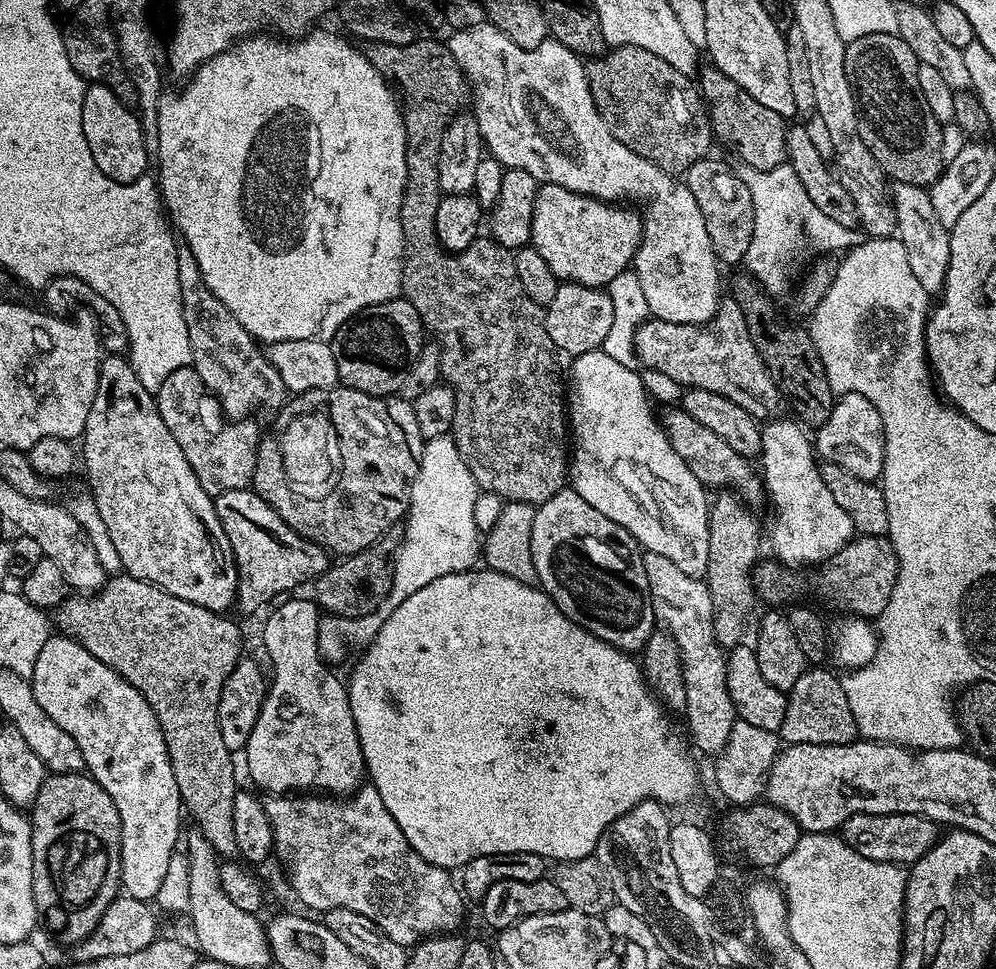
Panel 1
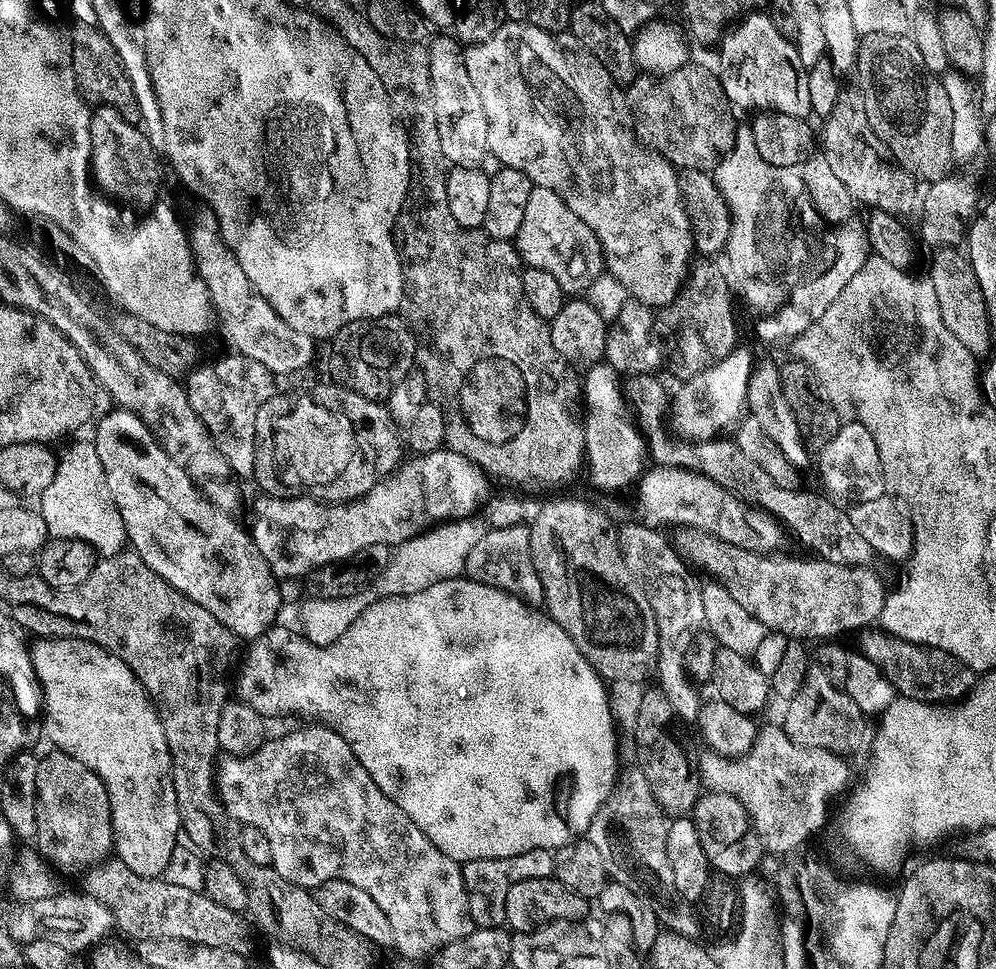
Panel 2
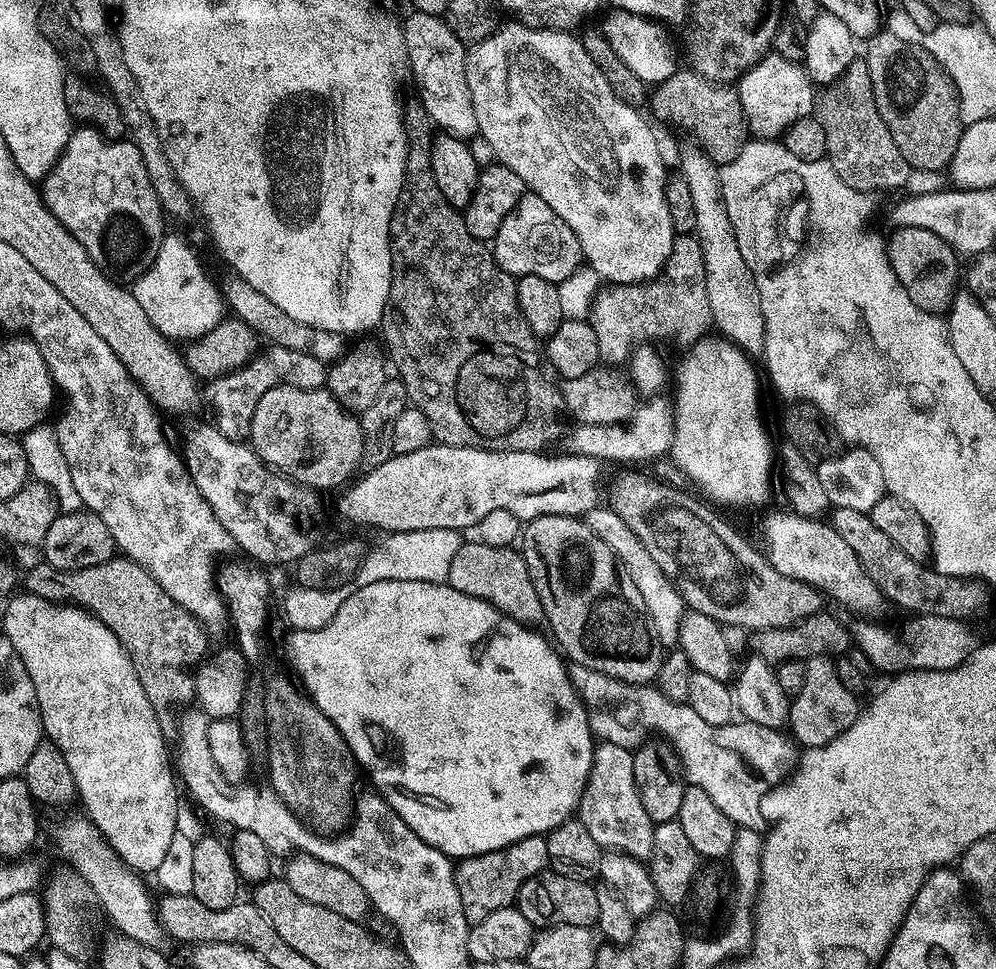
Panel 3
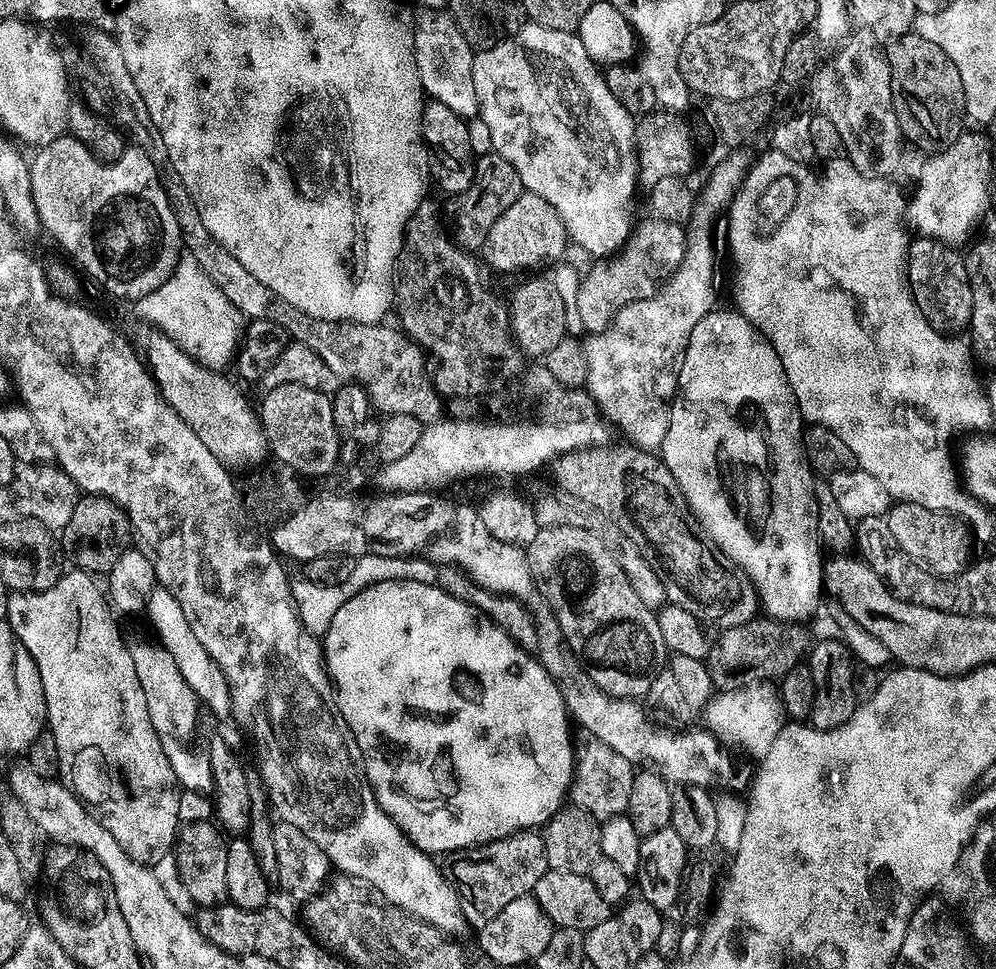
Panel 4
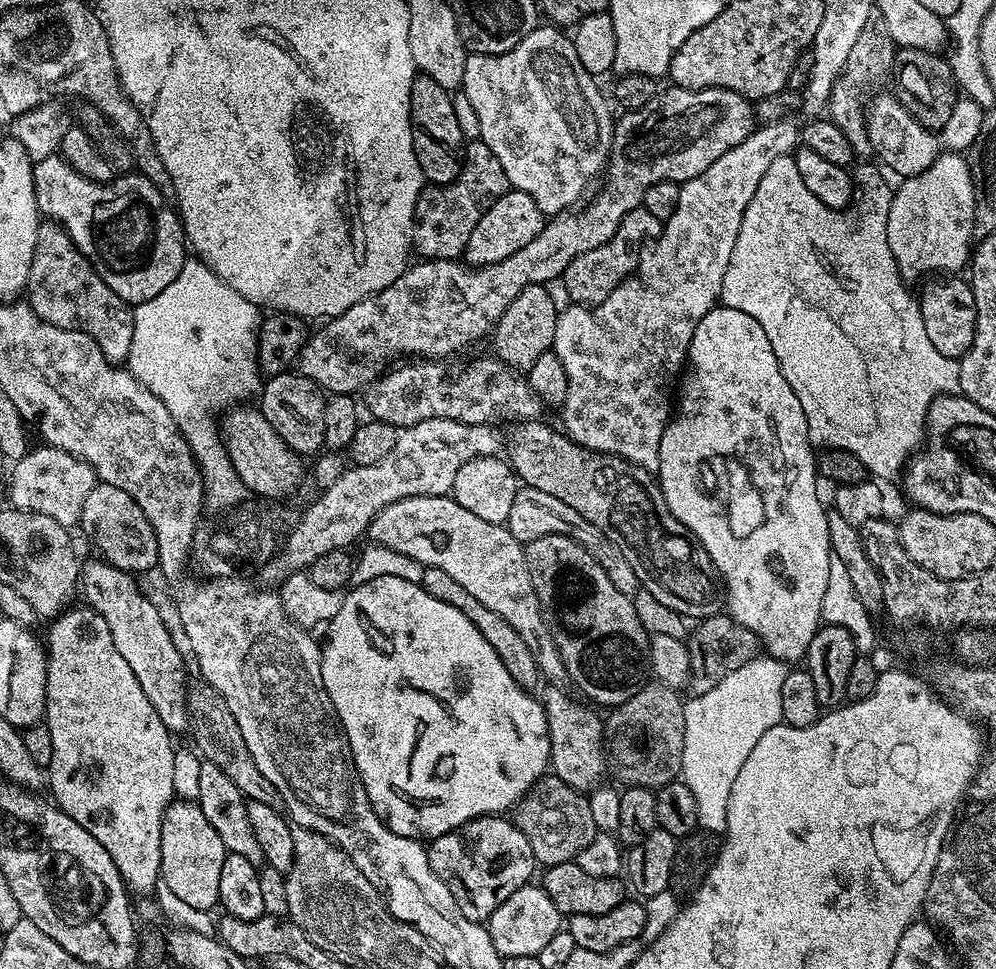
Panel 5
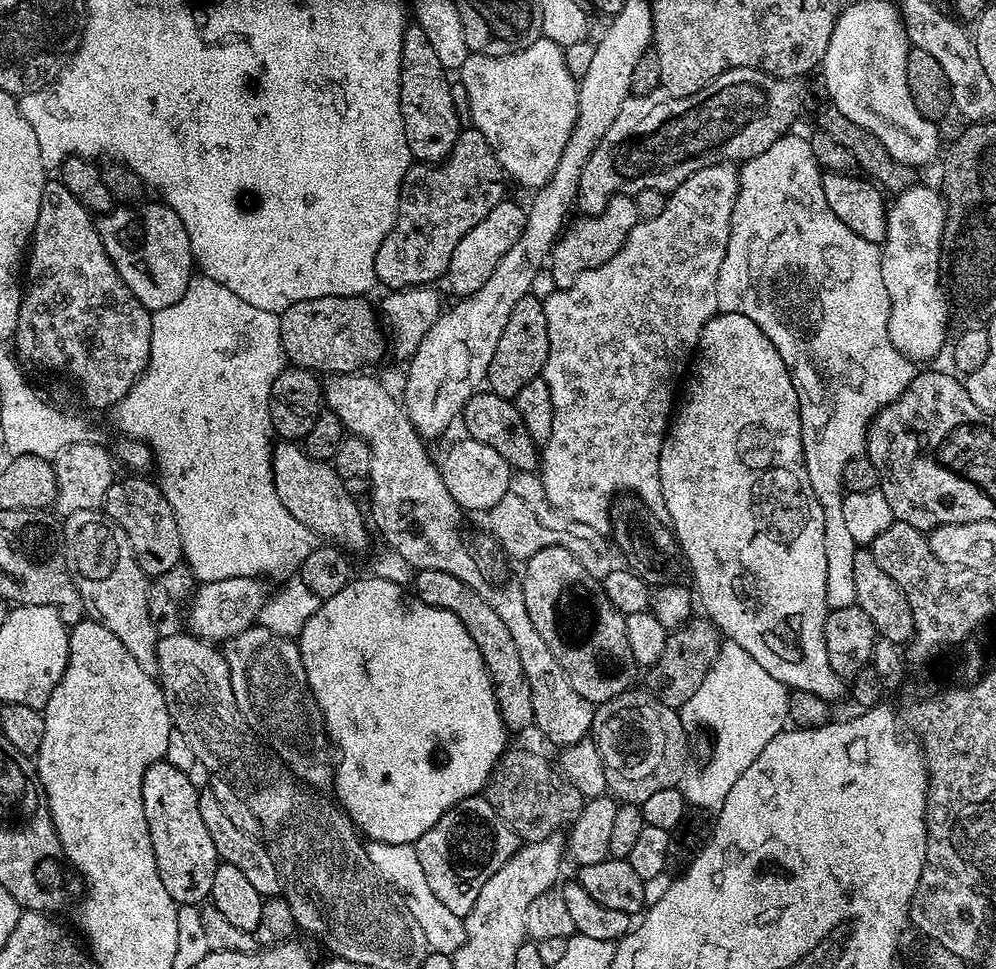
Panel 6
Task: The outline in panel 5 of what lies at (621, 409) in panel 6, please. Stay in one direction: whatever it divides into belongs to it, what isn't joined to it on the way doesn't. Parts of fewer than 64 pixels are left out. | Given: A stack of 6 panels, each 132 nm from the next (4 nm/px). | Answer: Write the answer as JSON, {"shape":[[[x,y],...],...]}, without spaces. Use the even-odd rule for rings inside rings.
{"shape":[[[789,118],[772,123],[761,123],[752,129],[752,133],[742,143],[734,146],[734,150],[726,150],[726,154],[722,154],[722,158],[718,158],[718,162],[706,166],[706,170],[702,170],[702,174],[698,174],[698,178],[683,181],[680,184],[678,206],[674,210],[674,214],[670,214],[670,218],[663,221],[659,236],[641,252],[640,263],[637,264],[635,273],[627,280],[623,280],[601,304],[585,306],[571,303],[564,312],[557,315],[552,351],[558,354],[558,362],[562,362],[562,366],[566,366],[566,382],[568,383],[566,398],[562,405],[562,411],[564,411],[562,428],[579,448],[591,448],[593,452],[607,452],[609,456],[621,456],[623,460],[629,460],[632,464],[642,466],[647,472],[659,473],[662,434],[674,408],[674,389],[677,387],[678,377],[688,359],[694,330],[698,330],[698,322],[702,322],[702,318],[706,318],[706,314],[710,314],[710,310],[720,304],[722,278],[726,278],[726,266],[730,266],[730,254],[734,250],[738,230],[742,226],[742,214],[746,214],[746,206],[750,206],[750,198],[754,198],[754,190],[758,190],[758,182],[762,182],[762,174],[766,174],[766,170],[770,170],[770,162],[797,151],[801,125],[795,124],[794,121],[795,119]]]}

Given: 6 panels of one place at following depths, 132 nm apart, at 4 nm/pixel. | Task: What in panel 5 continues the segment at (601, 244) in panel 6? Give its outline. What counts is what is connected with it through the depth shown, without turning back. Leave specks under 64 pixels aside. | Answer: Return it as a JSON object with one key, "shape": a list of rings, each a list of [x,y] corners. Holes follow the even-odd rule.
{"shape":[[[642,206],[630,210],[630,214],[622,218],[618,230],[614,230],[614,238],[610,238],[610,242],[594,250],[586,250],[586,254],[578,254],[578,258],[574,258],[570,266],[566,266],[562,279],[571,303],[585,306],[601,304],[623,280],[635,273],[641,252],[649,242],[659,236],[661,227],[662,221],[654,218],[650,210]]]}

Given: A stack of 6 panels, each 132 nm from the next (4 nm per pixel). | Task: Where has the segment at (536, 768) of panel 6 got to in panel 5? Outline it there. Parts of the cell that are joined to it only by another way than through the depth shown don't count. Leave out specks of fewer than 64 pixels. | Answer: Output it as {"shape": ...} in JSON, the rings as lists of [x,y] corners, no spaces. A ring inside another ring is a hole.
{"shape":[[[545,774],[527,794],[520,799],[514,809],[514,823],[530,842],[537,865],[570,864],[577,854],[590,846],[597,834],[596,823],[590,815],[588,796],[576,792],[558,777]]]}

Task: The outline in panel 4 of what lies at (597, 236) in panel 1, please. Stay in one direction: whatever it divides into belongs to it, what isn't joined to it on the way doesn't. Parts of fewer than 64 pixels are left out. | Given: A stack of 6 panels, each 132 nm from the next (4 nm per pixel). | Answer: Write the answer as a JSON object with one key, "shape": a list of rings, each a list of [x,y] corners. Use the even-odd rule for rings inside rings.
{"shape":[[[527,190],[494,222],[490,230],[490,238],[486,238],[482,249],[483,259],[489,269],[497,268],[500,272],[524,272],[540,270],[543,264],[555,265],[565,259],[564,251],[570,248],[568,231],[558,218],[558,210],[546,202],[546,198],[538,198],[538,194]]]}

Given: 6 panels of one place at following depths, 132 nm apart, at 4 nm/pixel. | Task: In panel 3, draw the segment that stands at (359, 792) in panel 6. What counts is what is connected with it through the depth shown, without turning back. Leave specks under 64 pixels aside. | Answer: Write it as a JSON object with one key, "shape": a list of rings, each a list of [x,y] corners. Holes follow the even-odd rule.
{"shape":[[[387,580],[386,582],[370,582],[370,586],[362,586],[361,588],[349,591],[348,596],[342,602],[342,606],[338,606],[338,614],[334,614],[334,618],[329,624],[322,626],[318,630],[289,631],[287,633],[289,635],[288,641],[285,642],[284,648],[288,651],[288,660],[292,663],[293,670],[300,675],[300,680],[304,683],[305,689],[303,688],[303,691],[307,693],[316,708],[330,722],[334,722],[334,726],[342,734],[344,741],[350,746],[352,756],[355,758],[357,765],[363,771],[364,768],[368,771],[368,776],[372,779],[373,784],[371,784],[371,787],[384,797],[386,803],[396,811],[398,818],[402,818],[402,822],[406,822],[406,826],[410,826],[410,830],[414,830],[414,834],[418,834],[418,838],[422,838],[422,842],[434,846],[439,852],[446,854],[449,858],[463,858],[465,856],[477,856],[478,854],[486,854],[499,848],[505,848],[527,836],[544,836],[551,832],[553,828],[564,823],[565,820],[569,819],[579,809],[584,787],[588,784],[588,775],[592,769],[592,749],[594,747],[594,737],[588,725],[588,711],[584,709],[584,703],[580,700],[580,695],[576,693],[576,688],[572,684],[570,677],[568,677],[568,664],[565,657],[553,647],[547,635],[544,635],[545,637],[539,636],[536,631],[535,627],[519,624],[514,618],[502,614],[493,604],[488,604],[484,600],[474,598],[465,592],[454,590],[446,582],[435,584],[434,582],[398,582],[397,580]]]}

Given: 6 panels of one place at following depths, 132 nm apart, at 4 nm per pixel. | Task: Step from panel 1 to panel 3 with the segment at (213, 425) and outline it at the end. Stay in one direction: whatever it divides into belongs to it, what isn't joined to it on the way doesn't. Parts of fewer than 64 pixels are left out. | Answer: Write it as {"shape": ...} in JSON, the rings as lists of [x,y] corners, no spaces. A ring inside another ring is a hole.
{"shape":[[[268,346],[265,349],[265,352],[263,349],[238,370],[219,376],[217,380],[207,381],[208,404],[216,415],[214,426],[219,432],[226,434],[226,438],[244,442],[251,437],[252,415],[266,390],[277,388],[280,384],[288,384],[292,388],[325,387],[326,365],[320,360],[275,346]]]}

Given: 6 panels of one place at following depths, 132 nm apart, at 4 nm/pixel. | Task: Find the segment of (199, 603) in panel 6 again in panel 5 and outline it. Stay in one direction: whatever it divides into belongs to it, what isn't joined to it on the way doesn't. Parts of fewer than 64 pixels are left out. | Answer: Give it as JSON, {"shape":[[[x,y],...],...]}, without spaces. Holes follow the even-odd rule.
{"shape":[[[442,418],[418,422],[403,429],[397,435],[394,450],[390,450],[382,462],[374,462],[374,466],[345,467],[338,480],[319,493],[320,497],[293,526],[288,541],[283,541],[272,559],[259,565],[259,583],[279,586],[290,574],[305,571],[308,565],[322,558],[322,554],[330,554],[330,550],[339,548],[351,549],[351,544],[367,533],[376,515],[402,498],[449,495],[458,470],[466,462],[480,456],[496,456],[501,451],[500,430],[491,424],[463,424]]]}

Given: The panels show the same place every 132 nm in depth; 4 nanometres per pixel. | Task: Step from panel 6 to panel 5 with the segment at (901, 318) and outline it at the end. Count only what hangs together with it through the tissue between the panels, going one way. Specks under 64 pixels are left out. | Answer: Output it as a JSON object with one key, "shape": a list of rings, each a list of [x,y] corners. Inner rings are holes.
{"shape":[[[945,151],[941,154],[928,169],[923,170],[917,176],[907,177],[903,181],[904,184],[899,189],[898,187],[892,193],[892,205],[890,206],[890,214],[886,218],[886,238],[890,242],[890,254],[894,254],[894,262],[898,266],[901,276],[905,281],[913,282],[919,276],[927,277],[929,274],[956,274],[961,270],[960,267],[967,265],[970,260],[970,253],[974,248],[974,239],[972,240],[972,231],[975,230],[976,224],[978,225],[976,214],[976,184],[972,180],[972,166],[971,163],[960,152]]]}

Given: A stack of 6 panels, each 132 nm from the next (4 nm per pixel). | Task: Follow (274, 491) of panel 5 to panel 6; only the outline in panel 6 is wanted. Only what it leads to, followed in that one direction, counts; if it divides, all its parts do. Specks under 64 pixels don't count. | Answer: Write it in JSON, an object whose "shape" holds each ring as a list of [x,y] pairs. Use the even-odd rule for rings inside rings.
{"shape":[[[280,442],[272,450],[272,477],[282,506],[318,538],[325,536],[325,541],[345,549],[367,546],[369,525],[365,513],[360,513],[355,498],[348,493],[349,485],[329,461],[310,458],[299,443]]]}

